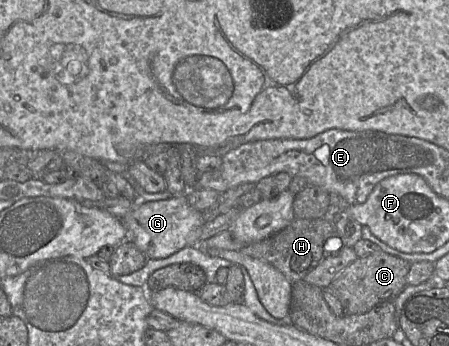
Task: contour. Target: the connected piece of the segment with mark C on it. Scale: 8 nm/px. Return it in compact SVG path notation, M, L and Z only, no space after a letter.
M379 250L367 257L358 257L340 272L329 288L342 302L348 314L364 314L384 301L393 301L407 286L410 263Z

